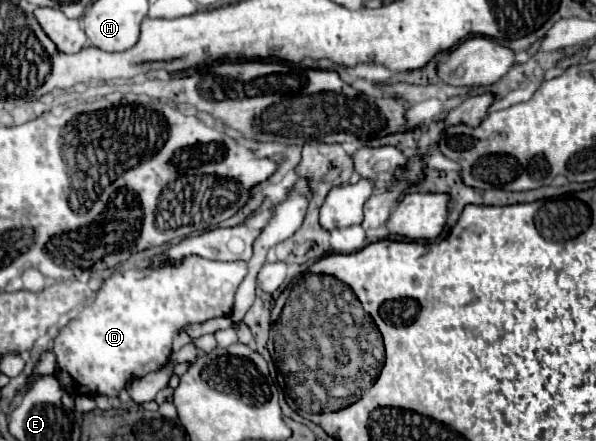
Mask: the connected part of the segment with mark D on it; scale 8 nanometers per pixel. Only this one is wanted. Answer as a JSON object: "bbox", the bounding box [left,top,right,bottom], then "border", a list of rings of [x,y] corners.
{"bbox":[54,257,248,397],"border":[[[188,257],[180,265],[160,269],[138,267],[114,273],[110,279],[104,281],[94,303],[88,309],[84,309],[76,319],[68,321],[68,325],[58,333],[54,341],[54,355],[58,361],[54,377],[72,395],[118,397],[118,393],[126,389],[134,379],[158,371],[168,363],[172,353],[170,351],[172,337],[184,325],[202,323],[218,315],[230,315],[234,293],[242,283],[242,279],[246,277],[246,273],[248,269],[244,261],[220,263],[202,257]]]}

